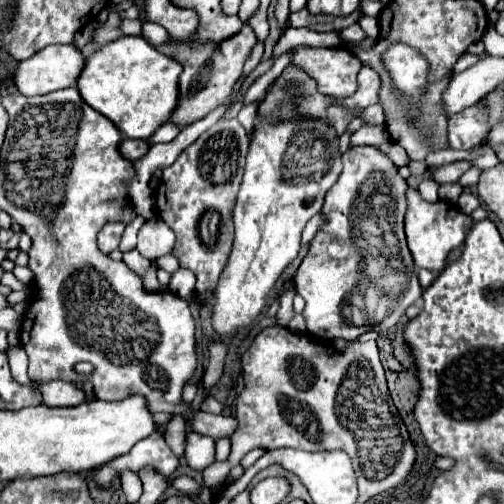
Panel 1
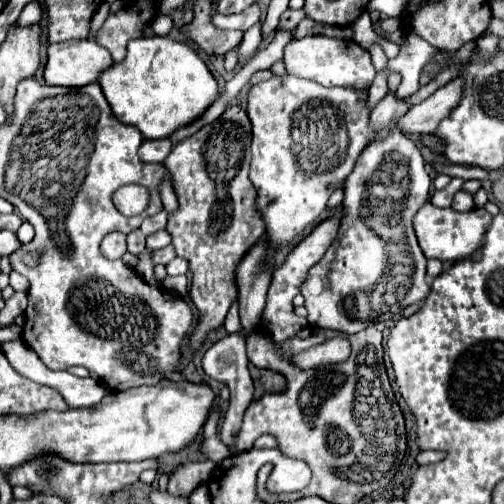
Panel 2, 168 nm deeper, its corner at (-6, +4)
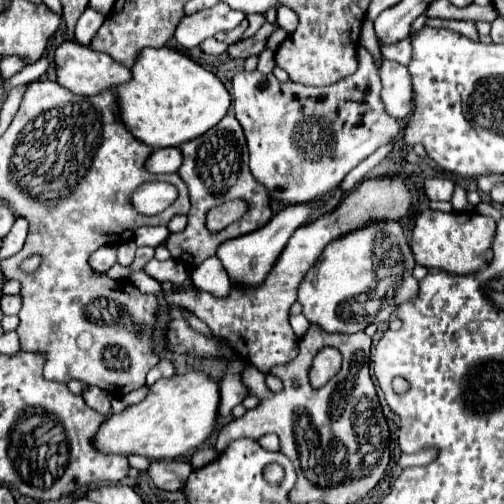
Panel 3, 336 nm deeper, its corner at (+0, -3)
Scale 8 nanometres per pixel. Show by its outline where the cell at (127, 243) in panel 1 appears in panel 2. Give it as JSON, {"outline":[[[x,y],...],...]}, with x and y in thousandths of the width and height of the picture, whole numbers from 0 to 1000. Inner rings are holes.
{"outline":[[[276,452],[252,464],[252,492],[260,504],[280,504],[288,496],[288,468]]]}

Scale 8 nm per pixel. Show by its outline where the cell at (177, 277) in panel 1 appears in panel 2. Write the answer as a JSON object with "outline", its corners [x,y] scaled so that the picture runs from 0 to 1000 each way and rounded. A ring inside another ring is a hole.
{"outline":[[[343,512],[335,524],[331,524],[331,544],[335,548],[359,548],[359,544],[371,544],[371,520],[363,512]]]}

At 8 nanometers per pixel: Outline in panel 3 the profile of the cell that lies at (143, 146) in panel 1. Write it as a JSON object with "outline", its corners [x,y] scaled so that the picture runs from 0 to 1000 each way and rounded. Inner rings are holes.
{"outline":[[[308,296],[292,315],[292,339],[300,343],[351,343],[363,323],[363,308],[355,296]]]}

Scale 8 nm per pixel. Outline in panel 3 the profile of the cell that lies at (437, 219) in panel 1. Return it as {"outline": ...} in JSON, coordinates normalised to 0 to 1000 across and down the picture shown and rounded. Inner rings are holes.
{"outline":[[[839,419],[819,454],[815,470],[815,498],[823,506],[823,518],[847,534],[871,530],[887,542],[907,546],[931,546],[946,542],[966,526],[962,498],[974,494],[978,470],[982,470],[986,442],[974,431],[950,427],[942,419],[935,423],[875,423],[875,419]]]}

